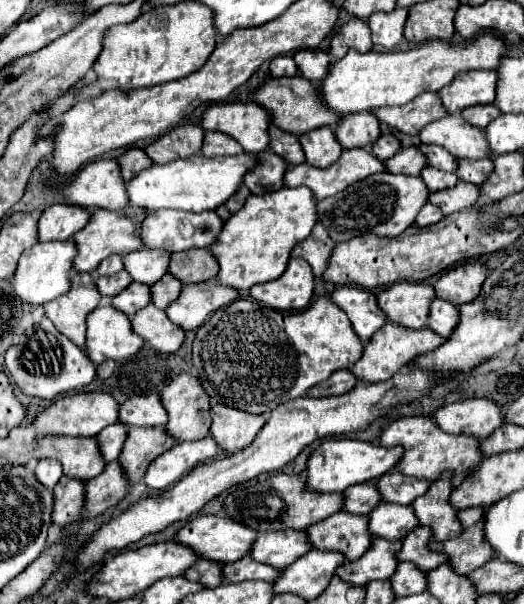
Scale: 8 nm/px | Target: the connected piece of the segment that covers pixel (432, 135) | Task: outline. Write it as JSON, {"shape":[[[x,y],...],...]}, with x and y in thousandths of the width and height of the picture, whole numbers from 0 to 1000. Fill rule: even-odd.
{"shape":[[[880,187],[876,190],[853,190],[838,200],[819,204],[800,220],[803,237],[830,237],[861,257],[872,257],[876,263],[922,263],[929,260],[929,227],[914,210],[895,207]]]}

